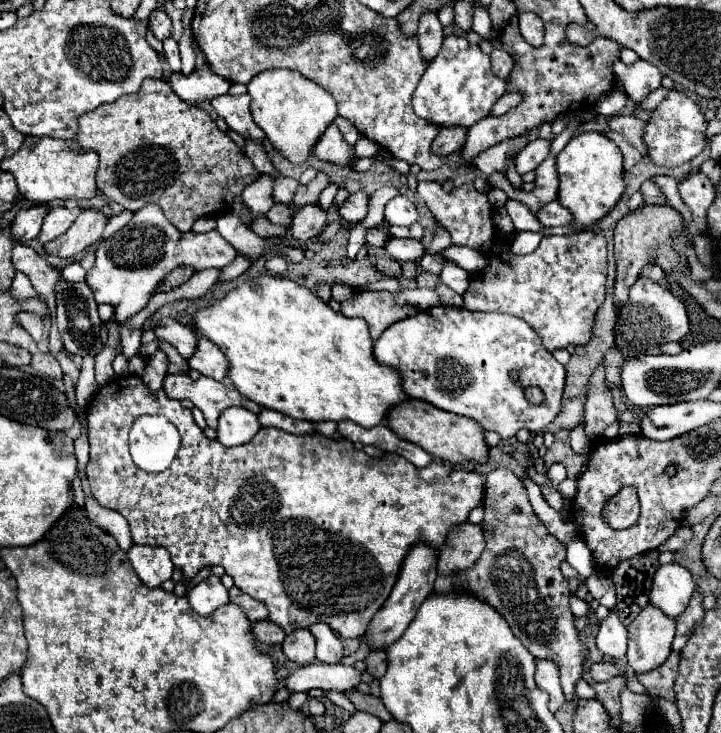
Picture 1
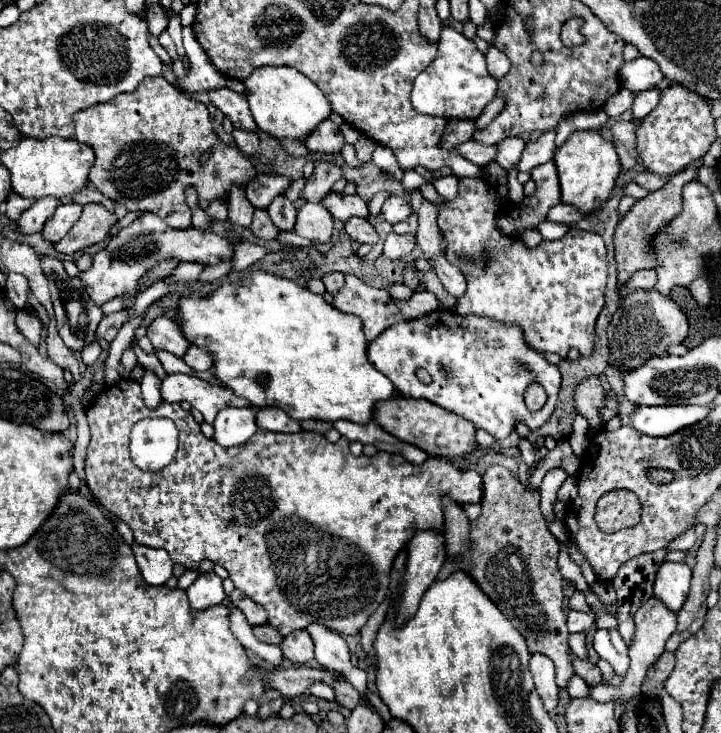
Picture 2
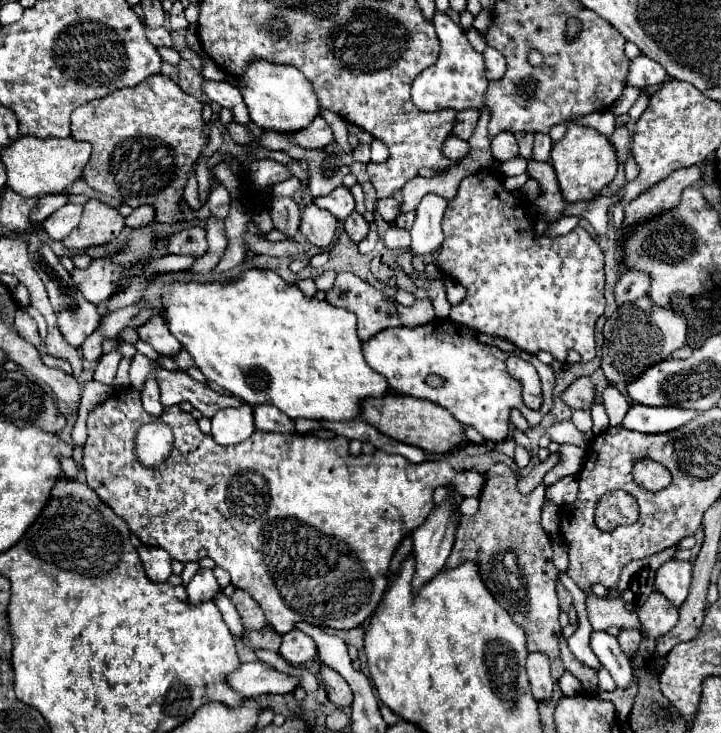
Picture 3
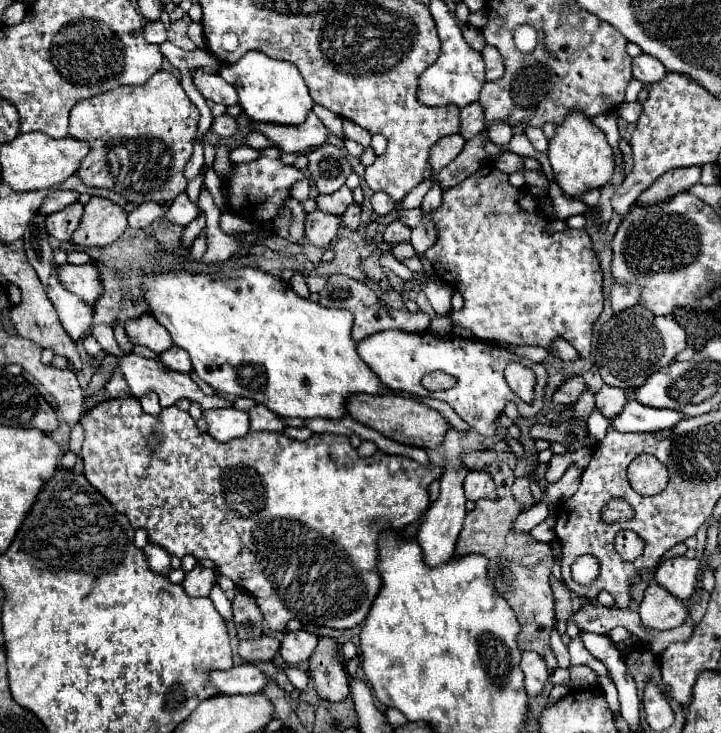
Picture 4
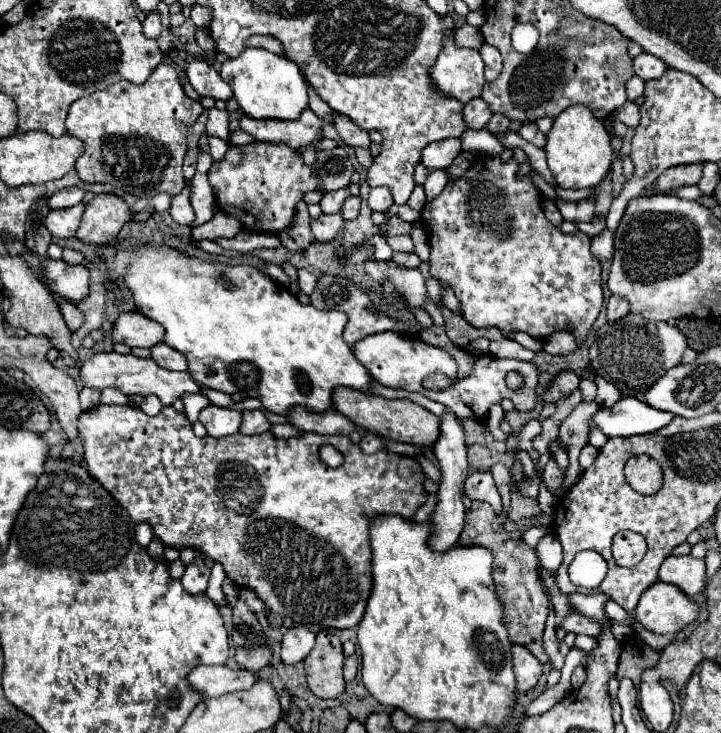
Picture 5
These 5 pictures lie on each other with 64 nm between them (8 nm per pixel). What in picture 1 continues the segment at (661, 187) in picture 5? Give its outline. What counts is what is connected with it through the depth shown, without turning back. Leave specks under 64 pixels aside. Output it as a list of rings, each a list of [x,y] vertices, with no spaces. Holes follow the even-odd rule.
[[[644,204],[640,206],[638,210],[626,214],[618,224],[616,224],[616,230],[614,230],[614,258],[616,258],[616,284],[614,284],[614,302],[620,306],[624,304],[624,300],[628,300],[628,290],[632,288],[632,284],[636,282],[640,270],[648,264],[648,262],[654,262],[658,264],[660,268],[668,270],[674,262],[676,262],[676,256],[668,244],[668,238],[672,234],[676,234],[678,230],[682,228],[682,214],[672,208],[670,204]]]

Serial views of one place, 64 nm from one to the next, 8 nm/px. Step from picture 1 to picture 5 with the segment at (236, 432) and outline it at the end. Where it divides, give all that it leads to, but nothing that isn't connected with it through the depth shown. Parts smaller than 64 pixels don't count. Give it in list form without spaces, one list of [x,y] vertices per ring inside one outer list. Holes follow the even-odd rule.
[[[210,404],[200,412],[200,422],[206,426],[208,436],[222,438],[238,432],[240,426],[240,412],[232,408],[220,408]]]

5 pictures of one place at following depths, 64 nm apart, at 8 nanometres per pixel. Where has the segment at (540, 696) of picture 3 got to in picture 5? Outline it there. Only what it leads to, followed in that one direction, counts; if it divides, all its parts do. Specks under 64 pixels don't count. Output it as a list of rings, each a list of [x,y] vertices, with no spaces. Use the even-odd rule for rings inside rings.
[[[516,644],[512,646],[512,670],[516,674],[516,690],[526,692],[536,686],[542,674],[542,664],[532,652],[528,652],[528,648]]]

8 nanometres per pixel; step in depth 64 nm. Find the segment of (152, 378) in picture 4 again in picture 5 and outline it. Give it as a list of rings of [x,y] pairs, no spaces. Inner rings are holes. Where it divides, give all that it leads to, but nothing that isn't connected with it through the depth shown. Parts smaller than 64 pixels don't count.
[[[96,352],[96,354],[88,356],[80,364],[80,382],[82,382],[82,386],[88,386],[88,388],[100,390],[100,392],[104,388],[116,388],[126,396],[156,394],[164,406],[170,406],[184,392],[190,392],[190,394],[200,392],[200,386],[192,380],[192,376],[188,376],[188,372],[164,370],[154,360],[144,360],[134,354],[116,354],[116,352]]]

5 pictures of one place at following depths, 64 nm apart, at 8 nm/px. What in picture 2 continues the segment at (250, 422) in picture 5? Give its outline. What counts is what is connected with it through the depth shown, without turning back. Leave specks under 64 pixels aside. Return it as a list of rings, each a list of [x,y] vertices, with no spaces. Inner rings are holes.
[[[264,406],[256,410],[256,424],[262,430],[272,432],[300,432],[300,422],[292,420],[284,410],[276,406]]]

